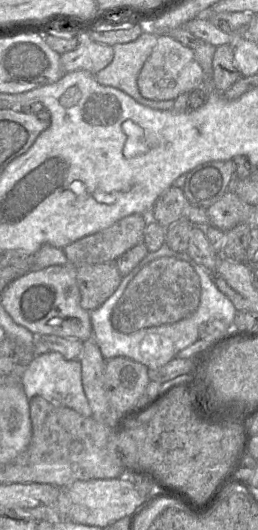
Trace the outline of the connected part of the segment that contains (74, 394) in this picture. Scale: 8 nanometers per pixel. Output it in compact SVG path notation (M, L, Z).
M55 351L36 354L24 369L21 384L29 399L41 396L53 405L62 405L75 410L84 417L92 417L92 410L82 385L79 359L67 360Z

